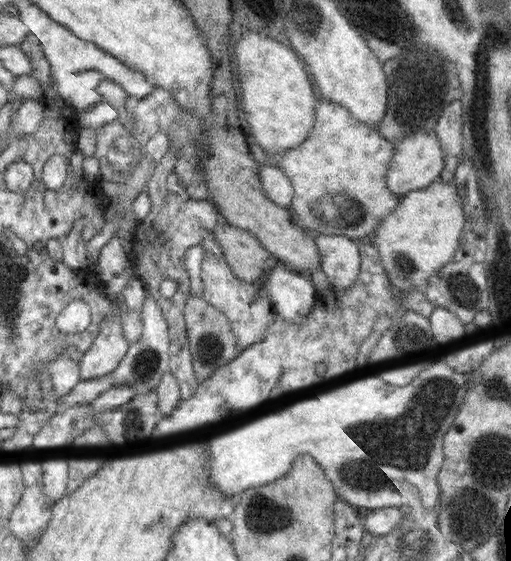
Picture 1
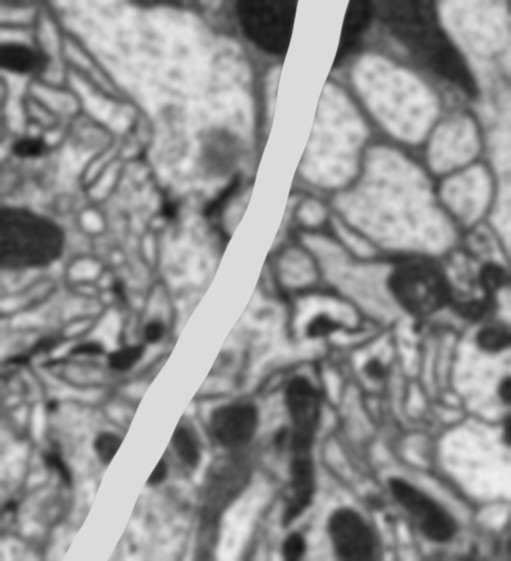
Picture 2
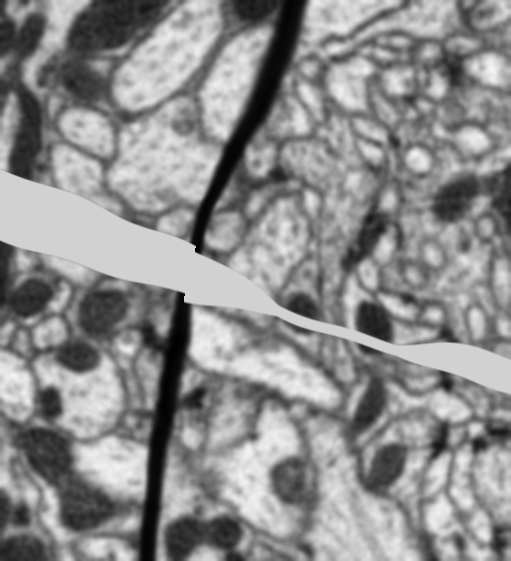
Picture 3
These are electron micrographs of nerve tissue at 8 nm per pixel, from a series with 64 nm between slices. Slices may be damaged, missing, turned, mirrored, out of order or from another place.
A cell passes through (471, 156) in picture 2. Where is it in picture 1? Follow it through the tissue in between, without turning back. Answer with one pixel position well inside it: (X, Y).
(417, 161)

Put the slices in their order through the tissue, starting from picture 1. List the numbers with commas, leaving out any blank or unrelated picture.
1, 3, 2

